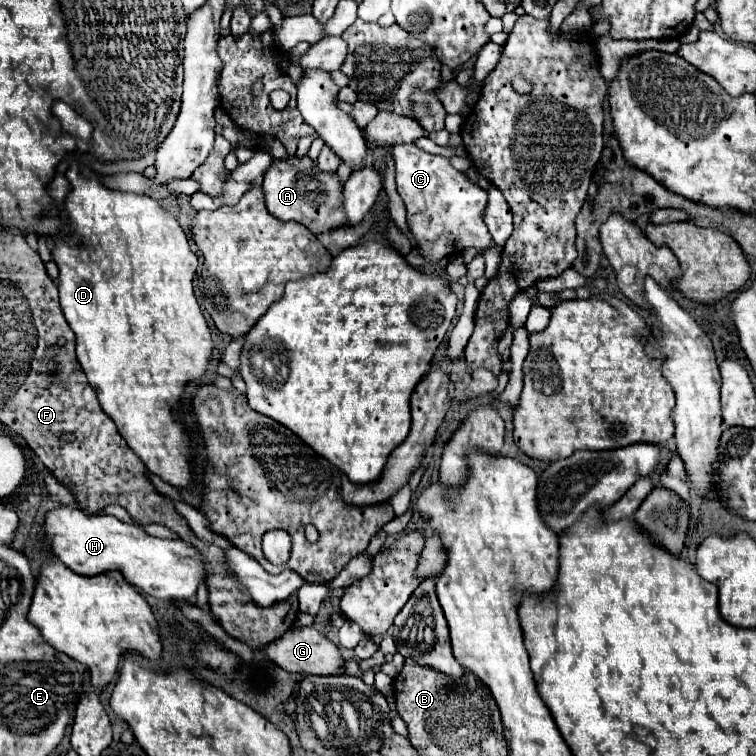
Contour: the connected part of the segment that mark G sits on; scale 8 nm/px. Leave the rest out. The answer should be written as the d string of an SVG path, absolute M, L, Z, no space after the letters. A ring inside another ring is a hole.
M310 626L292 628L290 632L286 632L286 636L282 636L282 640L276 640L274 644L270 644L270 648L262 648L262 650L274 664L278 664L286 672L340 674L342 666L344 666L344 658L340 654L340 650L326 636L322 636L318 630L314 630Z

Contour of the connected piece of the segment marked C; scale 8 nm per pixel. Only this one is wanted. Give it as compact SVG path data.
M396 144L396 186L408 210L408 228L422 256L436 264L442 258L456 256L466 248L484 250L492 244L492 236L484 224L486 190L472 184L458 172L448 158L420 150L416 144Z

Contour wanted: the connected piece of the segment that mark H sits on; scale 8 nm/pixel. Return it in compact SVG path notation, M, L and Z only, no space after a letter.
M58 506L46 514L42 532L48 538L50 552L72 572L96 576L118 570L130 584L160 600L190 600L198 584L206 582L204 560L190 542L154 538L108 514L88 516L76 506Z

